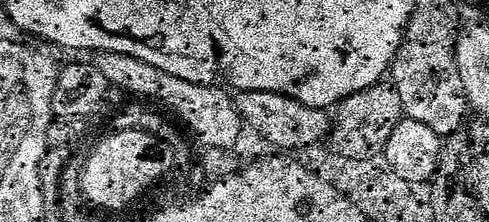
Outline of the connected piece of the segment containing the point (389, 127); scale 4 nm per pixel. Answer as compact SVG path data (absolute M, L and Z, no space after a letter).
M381 80L373 86L367 86L346 96L338 103L326 142L332 145L329 147L335 153L342 156L350 156L354 160L376 160L383 155L386 140L390 140L390 132L394 132L394 124L398 124L403 117L405 113L398 92L393 88L391 81Z

